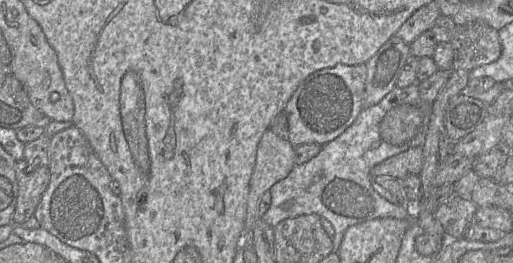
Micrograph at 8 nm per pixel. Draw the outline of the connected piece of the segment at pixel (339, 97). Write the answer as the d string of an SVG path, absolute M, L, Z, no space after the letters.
M365 64L321 69L300 83L283 112L288 122L288 141L294 146L307 143L325 145L339 136L363 109L367 67Z

